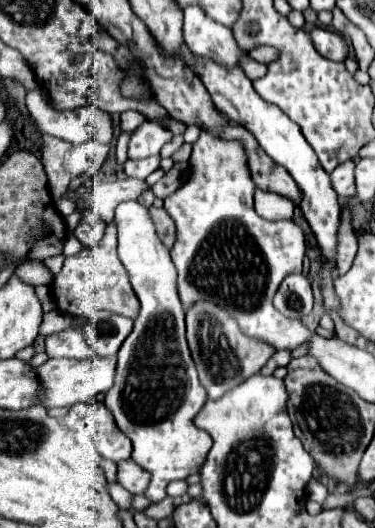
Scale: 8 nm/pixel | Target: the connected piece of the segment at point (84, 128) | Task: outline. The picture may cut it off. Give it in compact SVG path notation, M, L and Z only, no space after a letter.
M41 89L29 91L25 103L41 133L59 137L71 145L81 145L91 137L113 137L111 117L97 107L55 111L45 103Z

